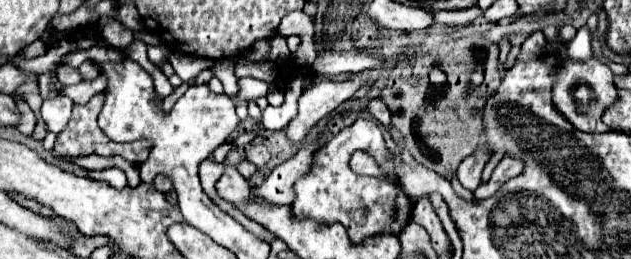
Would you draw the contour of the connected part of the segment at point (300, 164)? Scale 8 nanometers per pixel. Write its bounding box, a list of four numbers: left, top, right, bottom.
[252,141,325,205]

